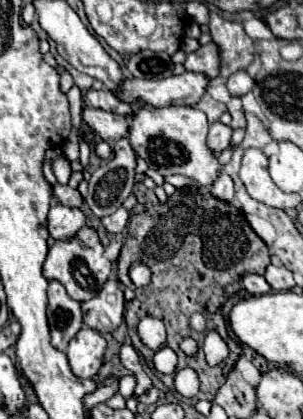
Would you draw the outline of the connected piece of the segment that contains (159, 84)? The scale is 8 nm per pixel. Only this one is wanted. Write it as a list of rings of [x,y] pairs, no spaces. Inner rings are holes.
[[[185,71],[179,77],[171,75],[167,79],[135,79],[129,75],[113,93],[131,107],[137,103],[145,103],[149,107],[195,105],[205,93],[207,83],[209,79],[203,73],[191,71]]]

